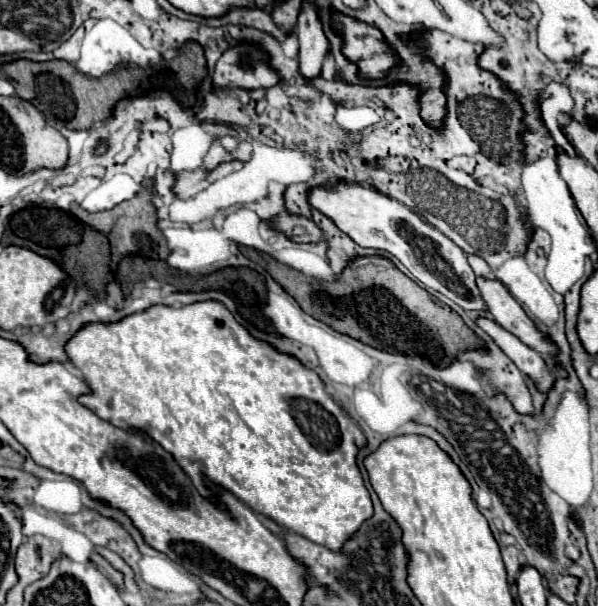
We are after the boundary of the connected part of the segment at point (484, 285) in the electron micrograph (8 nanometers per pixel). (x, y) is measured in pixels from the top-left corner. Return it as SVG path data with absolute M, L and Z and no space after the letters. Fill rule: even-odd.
M482 275L476 277L480 295L488 307L488 313L496 323L500 323L504 329L508 329L512 335L516 335L526 345L534 347L542 355L556 355L556 347L550 343L548 337L536 331L530 317L524 313L524 309L514 301L514 297L498 283L498 279L486 279Z

